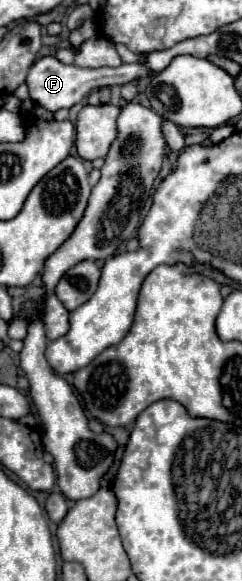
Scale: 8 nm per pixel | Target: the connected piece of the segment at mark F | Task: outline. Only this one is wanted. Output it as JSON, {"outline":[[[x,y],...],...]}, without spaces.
{"outline":[[[42,56],[40,60],[36,60],[32,64],[32,68],[28,72],[26,84],[30,88],[30,96],[28,96],[28,100],[22,102],[22,110],[30,112],[34,108],[34,104],[40,104],[40,106],[44,106],[50,112],[56,112],[58,108],[70,108],[70,106],[78,104],[82,98],[86,98],[92,90],[96,90],[100,86],[126,84],[126,82],[130,82],[134,78],[144,78],[148,74],[150,74],[150,70],[146,70],[140,64],[122,64],[118,68],[88,70],[88,68],[80,68],[76,64],[64,64],[56,56]]]}

